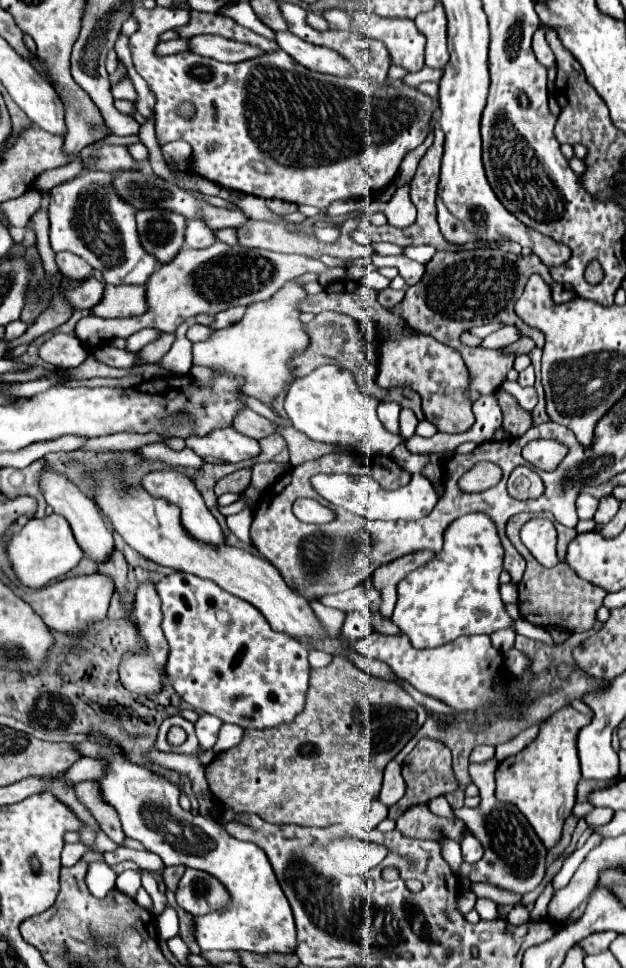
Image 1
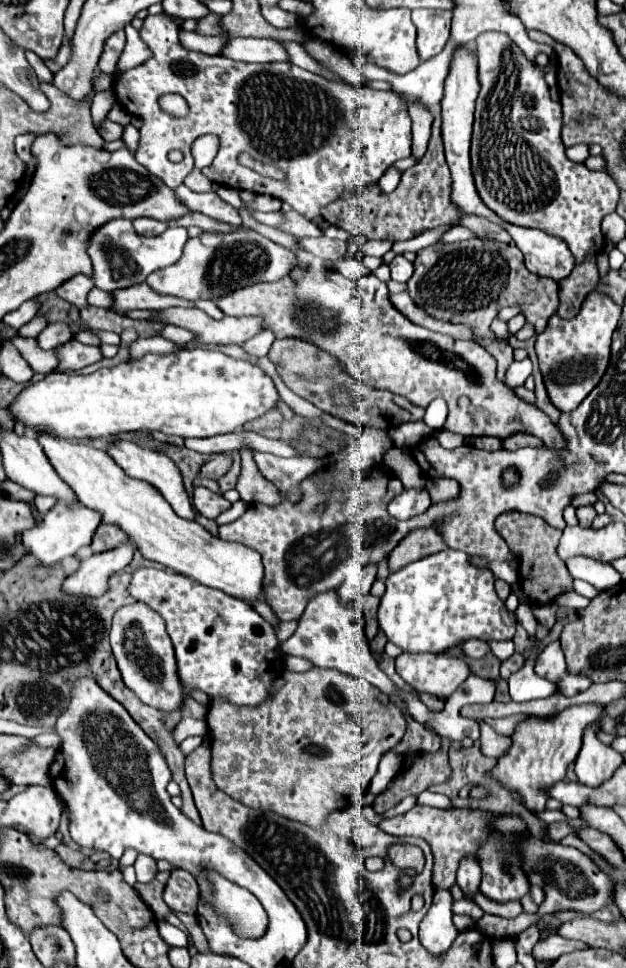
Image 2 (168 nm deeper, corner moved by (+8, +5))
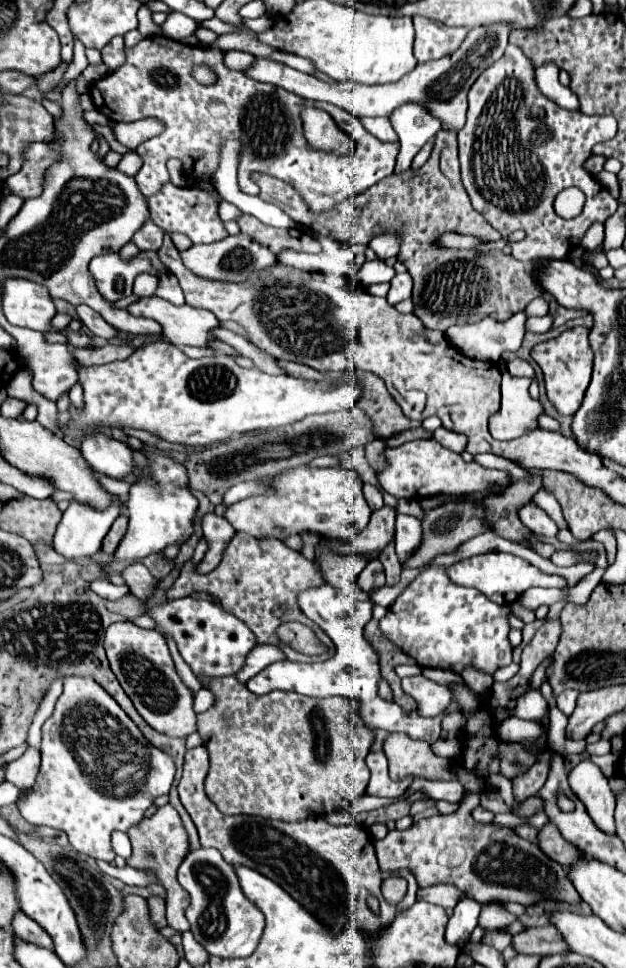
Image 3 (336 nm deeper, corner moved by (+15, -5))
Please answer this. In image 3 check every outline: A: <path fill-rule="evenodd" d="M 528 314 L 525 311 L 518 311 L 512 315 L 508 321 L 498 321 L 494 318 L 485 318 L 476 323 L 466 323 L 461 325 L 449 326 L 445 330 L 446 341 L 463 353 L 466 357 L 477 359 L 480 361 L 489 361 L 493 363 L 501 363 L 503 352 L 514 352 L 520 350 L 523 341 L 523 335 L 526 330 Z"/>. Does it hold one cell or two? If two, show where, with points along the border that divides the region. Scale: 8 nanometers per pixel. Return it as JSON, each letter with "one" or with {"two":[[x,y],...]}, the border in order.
{"A":"one"}

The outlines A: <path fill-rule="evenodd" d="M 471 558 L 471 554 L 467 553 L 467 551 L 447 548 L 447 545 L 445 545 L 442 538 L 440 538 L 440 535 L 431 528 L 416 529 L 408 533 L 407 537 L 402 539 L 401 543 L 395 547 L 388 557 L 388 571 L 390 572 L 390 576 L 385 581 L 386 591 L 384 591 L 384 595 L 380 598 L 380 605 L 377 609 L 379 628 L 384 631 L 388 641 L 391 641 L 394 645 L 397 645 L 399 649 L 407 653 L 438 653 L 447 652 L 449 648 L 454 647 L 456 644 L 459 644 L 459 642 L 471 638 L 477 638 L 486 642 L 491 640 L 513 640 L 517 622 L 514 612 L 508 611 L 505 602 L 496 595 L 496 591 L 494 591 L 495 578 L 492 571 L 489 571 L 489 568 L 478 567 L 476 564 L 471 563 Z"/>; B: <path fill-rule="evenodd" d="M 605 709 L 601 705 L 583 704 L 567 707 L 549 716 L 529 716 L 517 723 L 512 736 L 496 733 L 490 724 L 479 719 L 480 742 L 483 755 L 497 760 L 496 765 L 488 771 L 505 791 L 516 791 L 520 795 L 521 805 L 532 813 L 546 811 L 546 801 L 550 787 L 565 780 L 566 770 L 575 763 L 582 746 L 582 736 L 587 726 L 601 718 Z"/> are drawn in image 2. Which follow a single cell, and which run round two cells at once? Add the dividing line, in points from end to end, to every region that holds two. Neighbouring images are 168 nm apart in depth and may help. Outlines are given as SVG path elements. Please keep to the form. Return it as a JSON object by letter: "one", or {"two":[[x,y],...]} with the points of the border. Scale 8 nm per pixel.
{"A":{"two":[[447,548],[422,556],[390,574]]},"B":{"two":[[510,736],[509,746],[497,759]]}}

